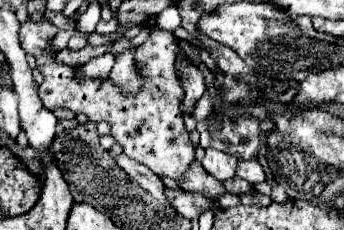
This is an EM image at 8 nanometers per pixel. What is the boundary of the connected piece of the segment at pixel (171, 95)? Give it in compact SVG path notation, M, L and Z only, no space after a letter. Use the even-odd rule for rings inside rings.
M47 18L41 22L27 20L21 24L21 48L35 56L37 68L43 74L43 84L37 88L37 94L41 96L45 108L53 110L61 106L75 114L83 112L93 122L107 120L113 126L111 136L121 144L129 158L145 164L155 174L165 174L177 180L183 172L187 172L195 158L195 146L189 140L181 118L183 90L175 74L179 40L173 32L161 30L153 22L147 22L147 26L151 28L151 36L137 48L137 64L145 68L145 88L141 88L137 96L125 96L125 92L121 92L109 78L87 78L77 66L57 64L57 50L53 50L51 44L59 30Z

